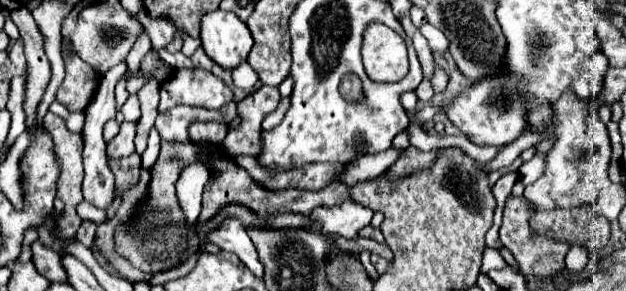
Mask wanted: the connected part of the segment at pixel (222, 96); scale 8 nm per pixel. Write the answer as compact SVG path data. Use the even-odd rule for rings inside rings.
M175 69L171 79L161 83L159 95L159 113L175 105L203 105L207 109L217 109L233 101L233 91L219 77L203 69Z

